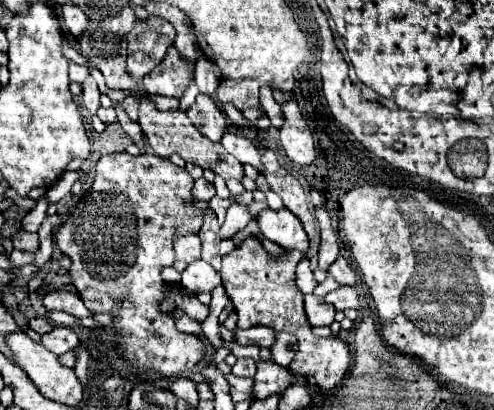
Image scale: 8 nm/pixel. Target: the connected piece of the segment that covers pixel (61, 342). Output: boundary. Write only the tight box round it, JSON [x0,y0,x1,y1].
[40,328,80,356]

